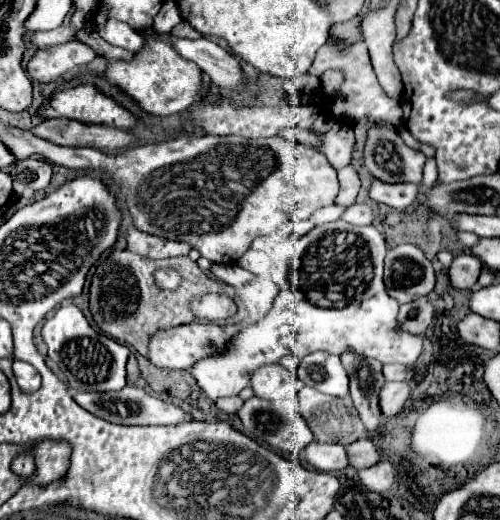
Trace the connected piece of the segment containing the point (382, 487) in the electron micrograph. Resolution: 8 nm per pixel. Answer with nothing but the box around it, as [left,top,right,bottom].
[359,459,395,493]

